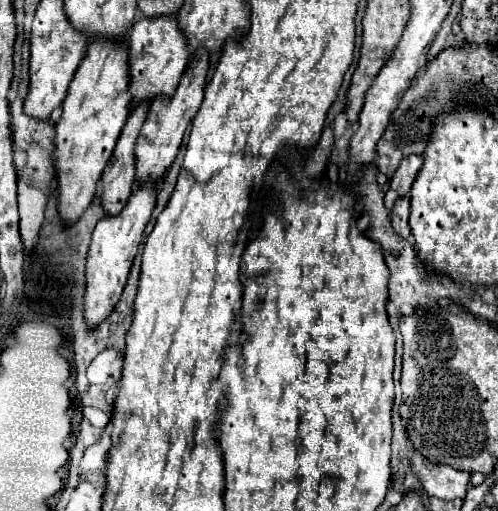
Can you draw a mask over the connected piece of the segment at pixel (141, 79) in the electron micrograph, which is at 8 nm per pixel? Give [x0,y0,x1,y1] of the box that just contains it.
[128,16,188,110]

